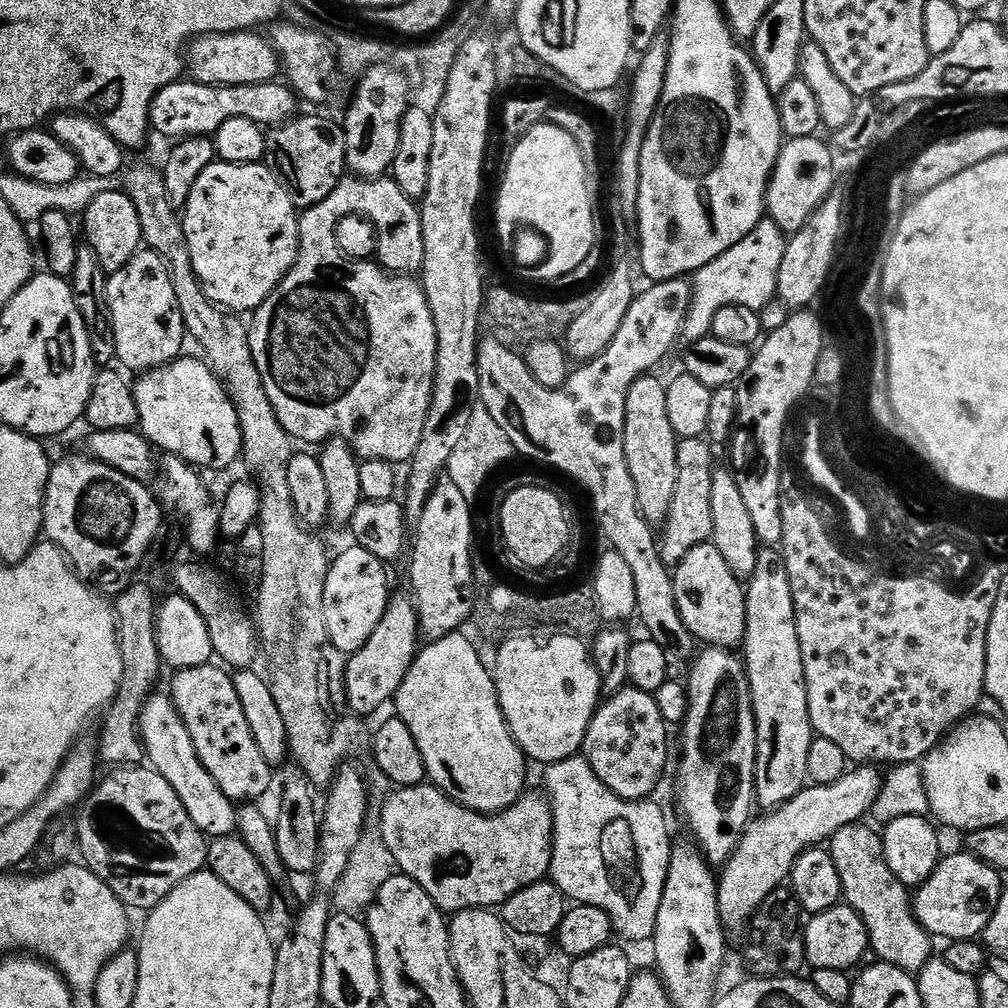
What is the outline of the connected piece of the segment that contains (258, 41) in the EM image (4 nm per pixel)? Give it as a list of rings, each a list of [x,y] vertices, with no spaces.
[[[249,30],[195,37],[182,52],[182,64],[187,75],[199,84],[225,84],[226,86],[267,84],[275,81],[276,71],[279,73],[282,68],[280,58],[264,36],[256,35],[260,34]]]

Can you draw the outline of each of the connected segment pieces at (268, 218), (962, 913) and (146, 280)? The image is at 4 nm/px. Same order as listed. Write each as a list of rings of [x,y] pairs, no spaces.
[[[214,162],[198,174],[194,190],[182,209],[184,240],[190,250],[194,274],[200,279],[206,298],[218,308],[232,314],[255,313],[270,298],[270,294],[286,278],[300,257],[300,216],[290,194],[280,185],[280,179],[262,162],[259,164],[226,164]]]
[[[967,850],[945,855],[934,874],[914,892],[916,921],[933,938],[945,936],[945,941],[975,941],[983,937],[990,918],[1000,901],[1002,891],[1001,873]]]
[[[141,250],[122,266],[122,270],[107,277],[108,318],[112,321],[112,333],[116,343],[116,360],[124,363],[135,374],[151,372],[177,359],[184,348],[186,333],[182,314],[178,310],[178,298],[174,298],[174,286],[168,267],[162,258],[151,250]]]

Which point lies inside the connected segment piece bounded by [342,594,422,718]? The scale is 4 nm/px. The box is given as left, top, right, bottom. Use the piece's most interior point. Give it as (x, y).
(372, 677)

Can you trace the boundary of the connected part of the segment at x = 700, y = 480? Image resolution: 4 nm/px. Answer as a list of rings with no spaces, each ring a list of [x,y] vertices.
[[[707,439],[680,440],[678,443],[678,476],[674,482],[674,496],[670,498],[668,518],[658,536],[662,562],[669,566],[680,563],[681,558],[694,546],[709,543],[714,530],[714,514],[710,514],[710,481],[713,445]]]

